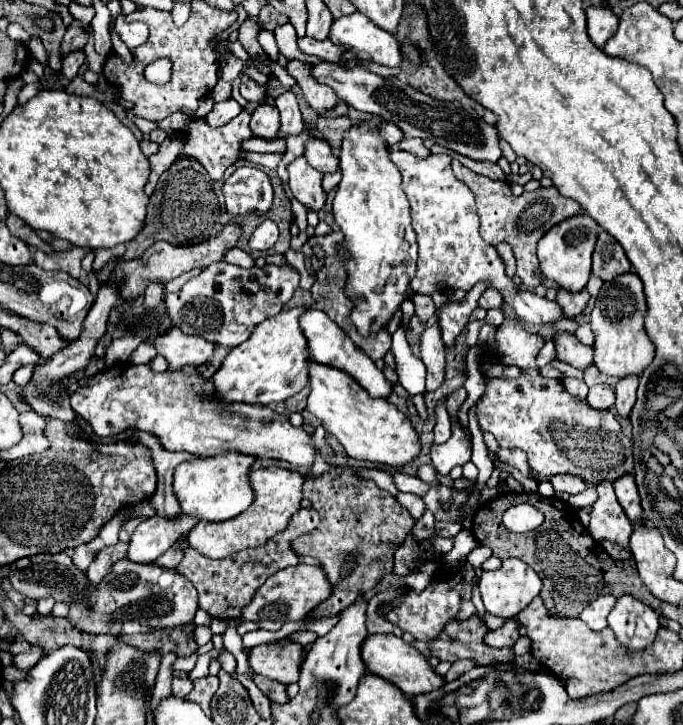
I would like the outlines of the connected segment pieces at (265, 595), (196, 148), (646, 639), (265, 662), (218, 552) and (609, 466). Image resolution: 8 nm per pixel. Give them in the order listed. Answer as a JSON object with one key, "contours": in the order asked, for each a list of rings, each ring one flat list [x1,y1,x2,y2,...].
{"contours":[[[295,565,295,567,287,567,277,571,275,575,271,575,257,591,255,597,251,599,251,605,243,607,243,619,245,621,253,621,259,625,259,629,267,629,267,631,277,631,283,627,283,623,287,621,299,621,305,619,305,615,319,605,321,601,325,601,331,595,331,585,325,577,325,573,319,567,313,565]],[[241,111,235,119,231,119,227,125,219,127,219,129,213,129,205,123,205,119,195,119,183,133,183,141,185,141,185,151,181,155,185,157,193,157,197,159,205,169,207,173,211,175,211,179,221,179,225,169,235,161,239,159,239,141,241,139,249,139,253,137,251,135,251,129,249,129,249,113]],[[629,595,617,599,617,605,609,613,607,621,617,641,627,649,629,655,637,653,639,649,647,649,647,645,655,641,659,627,657,613]],[[265,643,257,645,247,653,251,669,267,679,277,679,283,685,297,683,299,679,299,661,301,661,299,643]],[[265,467,265,469,253,471,249,475,249,483,255,495,255,501,251,503,251,507,241,515,221,523,197,523,187,535,189,547,199,549,199,553,203,553,205,557,221,559,247,547,259,547,267,539,271,539,275,533,285,529,289,517,299,509,303,477,297,471,289,471,281,467]],[[517,319,503,321,497,329,497,355,495,361,503,365,517,365,523,373,517,379,487,379,487,389,477,405,477,419,483,431,495,435,501,447,519,447,527,453,529,465,533,473,541,475,557,475,557,473,573,473,587,483,597,481,615,481,617,477,631,473,633,469,633,453,631,453,631,439,623,433,617,417,609,411,595,411,585,401,569,395,565,387,557,379,545,379,539,375,539,367,535,363,537,353,543,347,543,339,535,333,523,329]]]}

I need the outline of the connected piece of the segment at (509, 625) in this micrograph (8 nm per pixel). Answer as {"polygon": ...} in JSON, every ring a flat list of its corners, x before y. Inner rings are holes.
{"polygon":[[507,621,501,629,489,631,487,637,485,637,485,643,491,645,491,647,513,647,517,639,519,639,517,623,515,621]]}

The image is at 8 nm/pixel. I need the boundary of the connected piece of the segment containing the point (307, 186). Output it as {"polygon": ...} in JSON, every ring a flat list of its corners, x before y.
{"polygon":[[303,155,287,165,287,173,293,197,299,199,305,207,319,211,327,199,327,193,321,189,323,175,311,167]]}

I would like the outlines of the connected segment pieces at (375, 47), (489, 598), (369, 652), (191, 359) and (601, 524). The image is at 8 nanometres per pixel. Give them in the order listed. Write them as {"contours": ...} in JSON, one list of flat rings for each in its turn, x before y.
{"contours":[[[359,11,335,19,329,35,335,45,349,49,357,59,373,61,385,67,401,67,403,63,403,51,397,39,373,25]],[[505,559,497,571,483,571,479,579,481,599,491,615,513,619,541,589,539,575,519,559]],[[367,635,363,641,363,661,367,665,369,673,375,673,393,685,397,685,407,697,417,697,423,693,431,693,435,689,441,689,445,685,445,677,437,675,435,669,429,665,429,661,409,643,405,643,401,637,395,635]],[[179,327,169,329,163,337,155,337,155,349,165,357,169,371,179,371,187,365,199,367,211,359,215,345,205,341,203,337,185,335]],[[589,485,597,491,597,501,591,507,591,521,587,531,595,541,611,541,629,551,629,537,633,533,633,525,619,505,613,485]]]}

